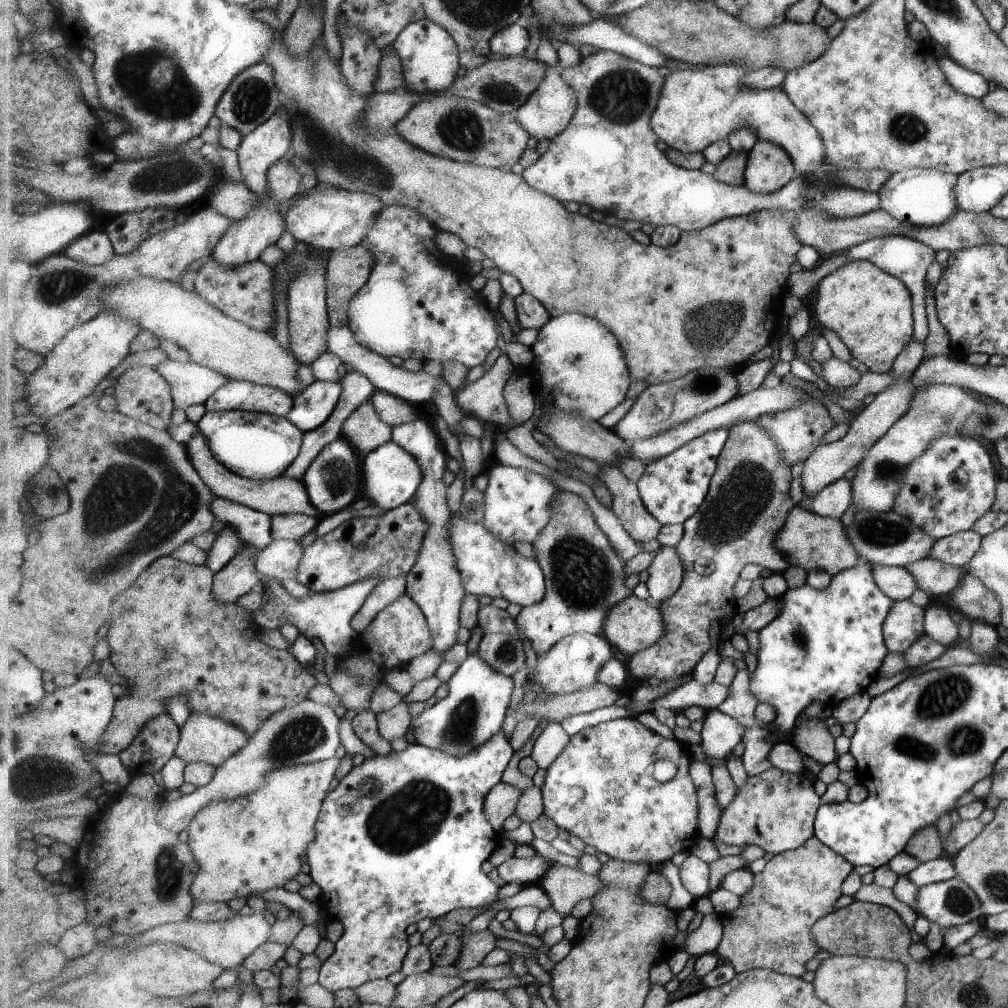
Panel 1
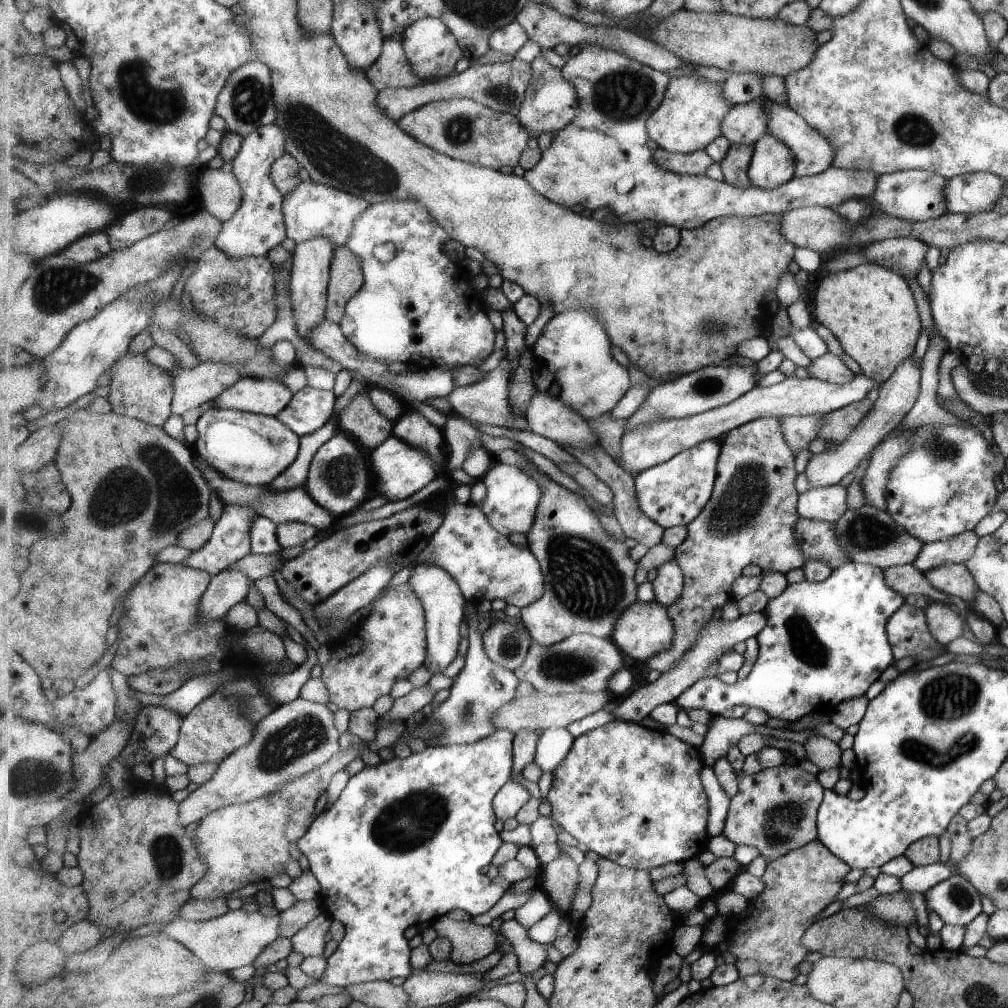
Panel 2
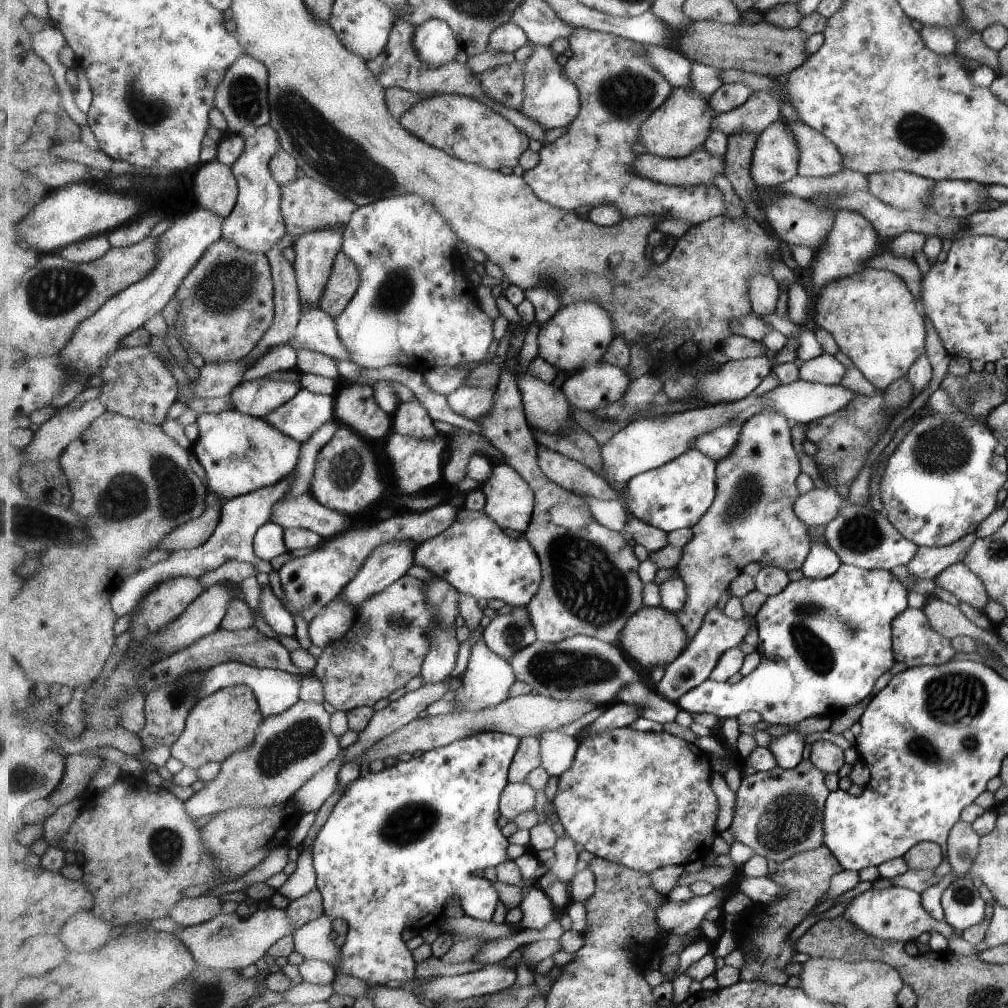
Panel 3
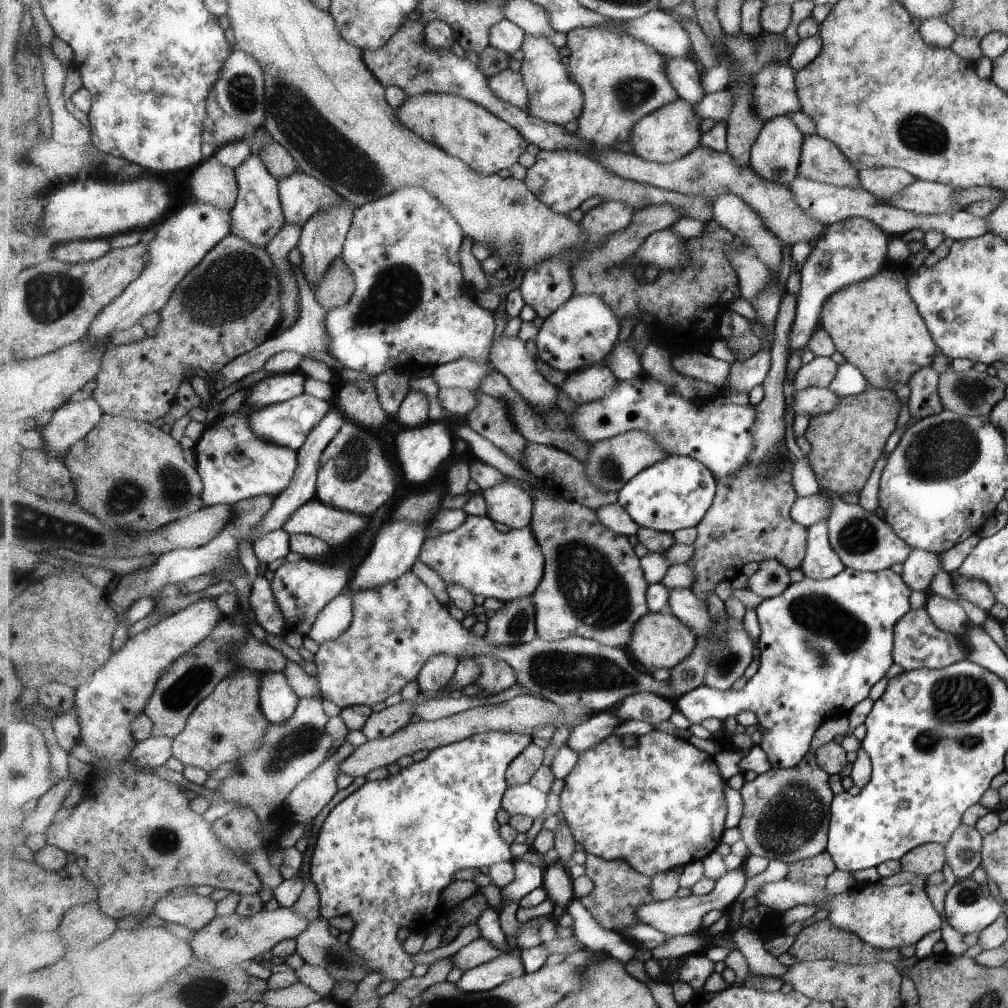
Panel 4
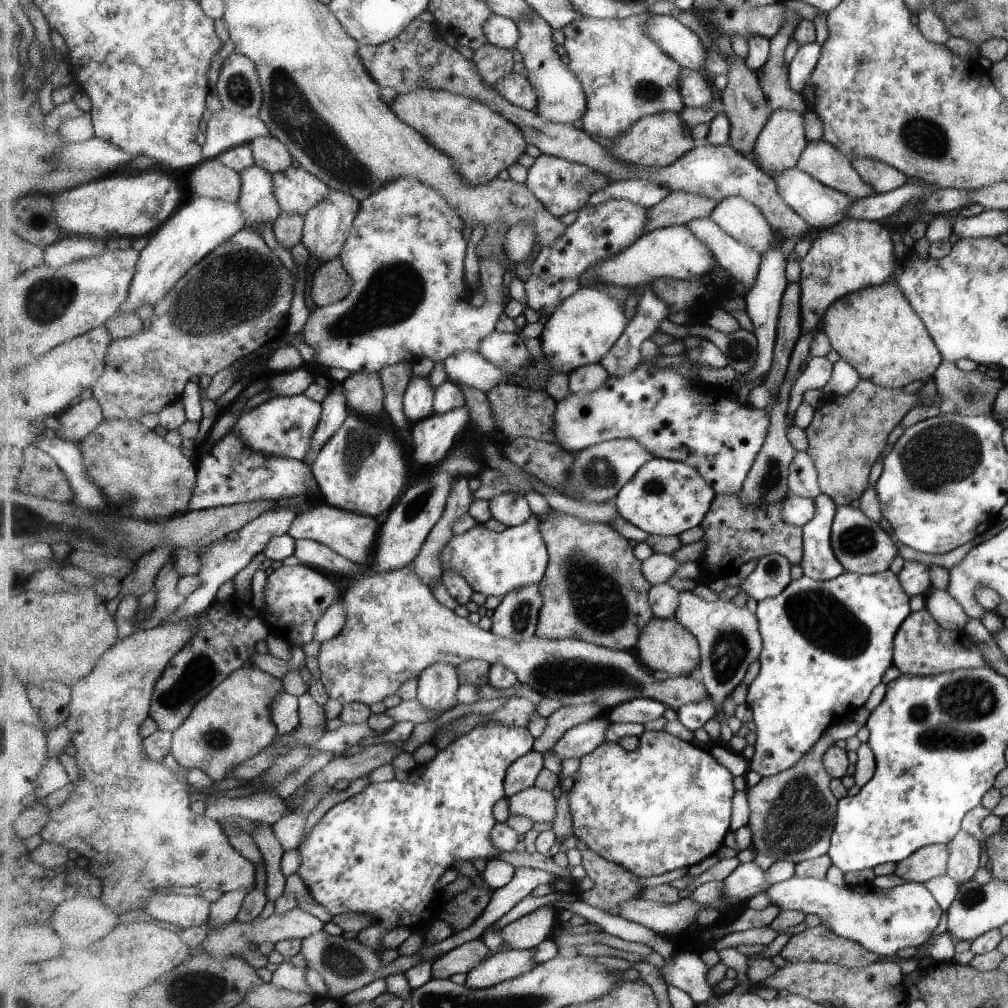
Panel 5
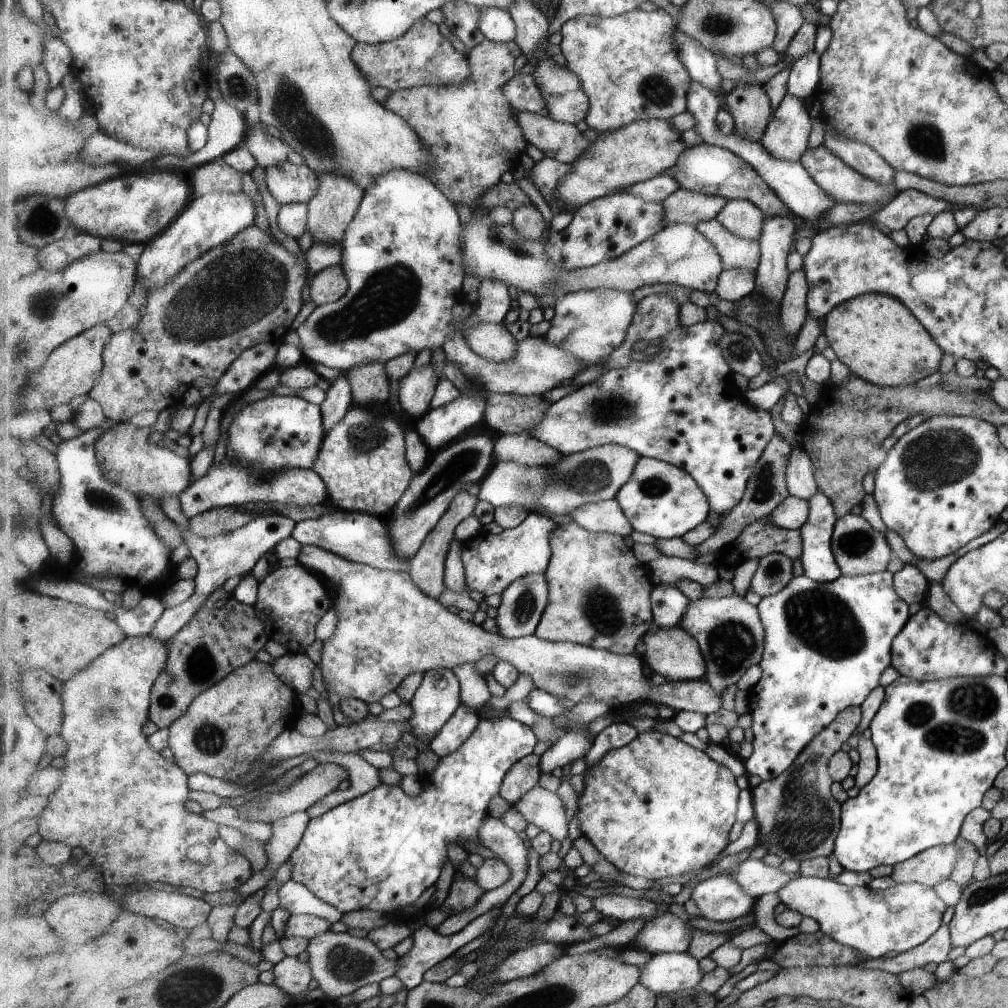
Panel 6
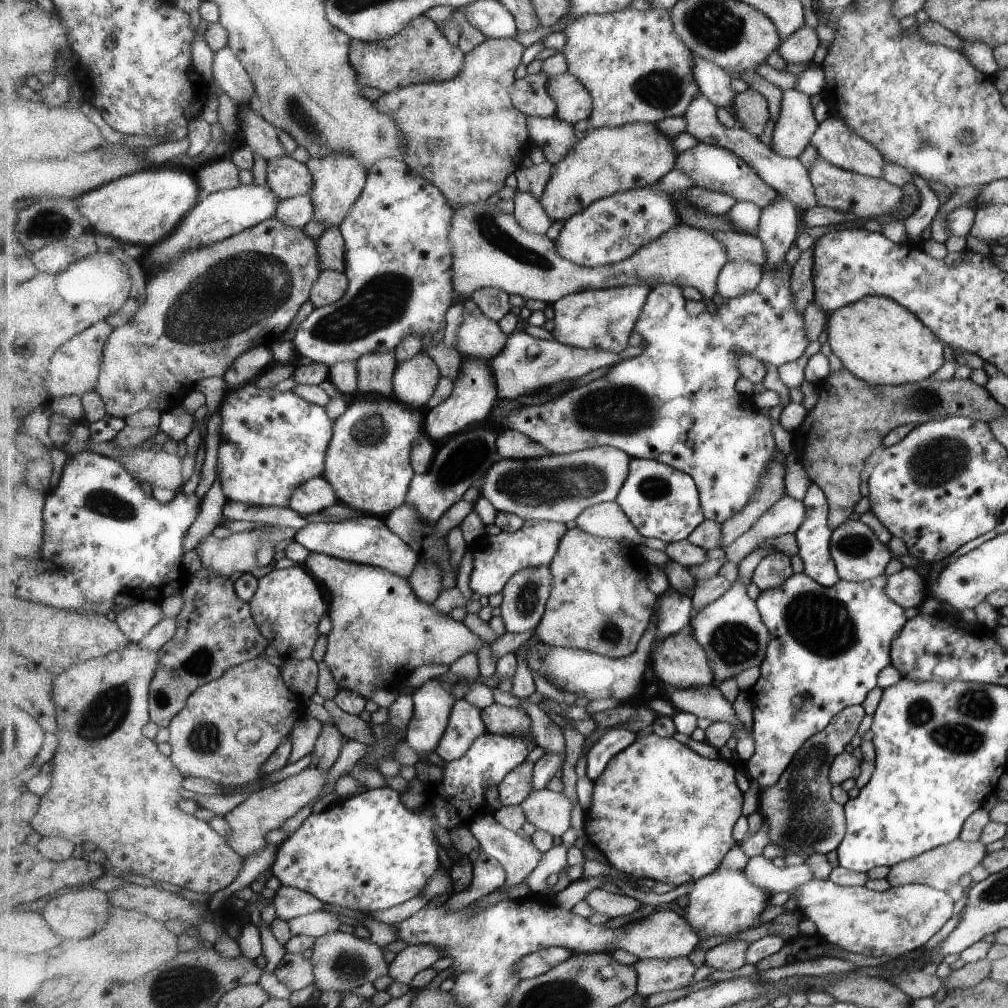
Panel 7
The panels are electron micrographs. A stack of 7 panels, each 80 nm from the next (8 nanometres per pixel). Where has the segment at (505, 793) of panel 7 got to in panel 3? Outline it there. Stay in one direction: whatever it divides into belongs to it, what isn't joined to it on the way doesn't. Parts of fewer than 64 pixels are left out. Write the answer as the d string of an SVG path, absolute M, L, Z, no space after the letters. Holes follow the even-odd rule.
M522 737L511 764L510 782L525 782L529 773L543 764L543 750L538 737Z

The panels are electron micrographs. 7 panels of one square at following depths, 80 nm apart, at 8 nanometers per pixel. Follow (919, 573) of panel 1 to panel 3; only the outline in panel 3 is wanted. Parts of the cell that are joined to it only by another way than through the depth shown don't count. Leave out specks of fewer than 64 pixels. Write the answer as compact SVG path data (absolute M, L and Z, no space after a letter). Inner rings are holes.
M955 562L950 567L943 568L932 582L943 590L951 592L960 602L970 608L983 610L987 606L987 592L983 582L974 576L962 562Z

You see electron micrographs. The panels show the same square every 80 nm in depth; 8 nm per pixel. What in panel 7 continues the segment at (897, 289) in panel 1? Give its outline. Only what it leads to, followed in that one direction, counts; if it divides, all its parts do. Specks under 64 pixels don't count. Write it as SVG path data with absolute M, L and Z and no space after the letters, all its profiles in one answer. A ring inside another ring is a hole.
M866 295L827 315L829 320L826 322L825 333L832 354L846 370L868 384L890 386L918 382L933 375L944 364L943 344L939 338L913 313L889 298Z

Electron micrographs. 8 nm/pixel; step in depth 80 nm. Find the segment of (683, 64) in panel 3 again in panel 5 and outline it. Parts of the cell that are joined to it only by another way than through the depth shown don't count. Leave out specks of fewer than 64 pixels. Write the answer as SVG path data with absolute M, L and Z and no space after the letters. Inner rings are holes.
M683 68L681 70L681 96L683 96L686 107L701 108L709 106L711 100L717 98L717 92L702 74Z

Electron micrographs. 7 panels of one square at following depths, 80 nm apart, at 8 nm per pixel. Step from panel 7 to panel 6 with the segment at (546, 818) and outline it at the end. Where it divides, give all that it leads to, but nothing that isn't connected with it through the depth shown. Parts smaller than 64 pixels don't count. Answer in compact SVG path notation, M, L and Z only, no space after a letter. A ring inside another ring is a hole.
M538 785L514 806L529 823L549 832L556 840L565 842L569 838L567 806L559 794Z

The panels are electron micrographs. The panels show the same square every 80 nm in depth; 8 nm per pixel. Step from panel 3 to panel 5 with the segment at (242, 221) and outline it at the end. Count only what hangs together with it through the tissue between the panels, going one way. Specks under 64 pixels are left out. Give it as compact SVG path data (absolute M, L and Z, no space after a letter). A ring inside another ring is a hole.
M257 164L245 168L240 174L243 178L243 188L239 206L247 216L246 228L259 232L261 224L274 226L281 216L282 208L275 198L273 176Z

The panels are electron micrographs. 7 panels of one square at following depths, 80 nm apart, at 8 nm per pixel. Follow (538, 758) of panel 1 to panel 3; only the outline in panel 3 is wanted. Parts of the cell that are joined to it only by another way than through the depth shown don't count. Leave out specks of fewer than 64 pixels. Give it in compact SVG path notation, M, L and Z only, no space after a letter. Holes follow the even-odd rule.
M557 729L543 732L539 740L543 750L542 766L545 766L552 776L560 778L567 768L571 768L579 748L579 740Z

